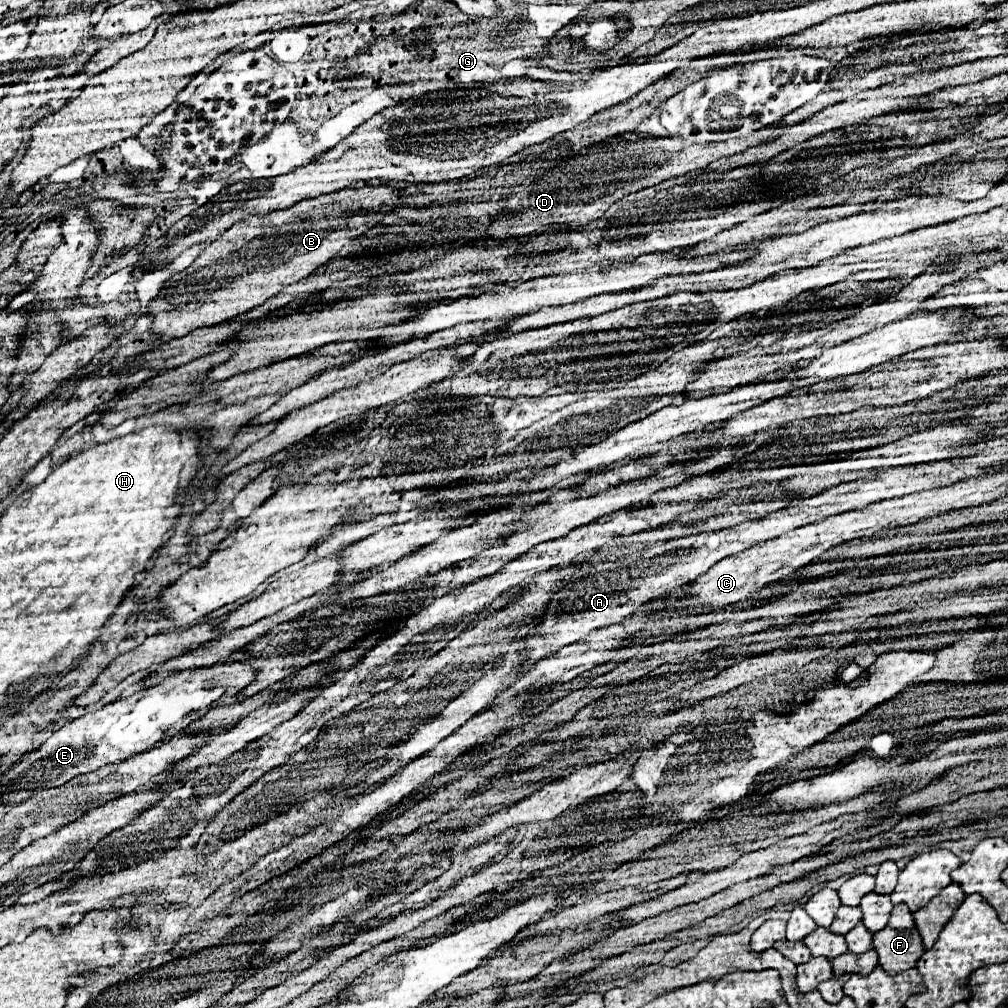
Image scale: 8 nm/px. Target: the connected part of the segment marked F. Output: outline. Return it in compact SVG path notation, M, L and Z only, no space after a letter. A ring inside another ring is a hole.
M896 904L888 926L874 934L874 950L880 956L880 966L890 976L916 966L924 954L924 944L906 904Z

